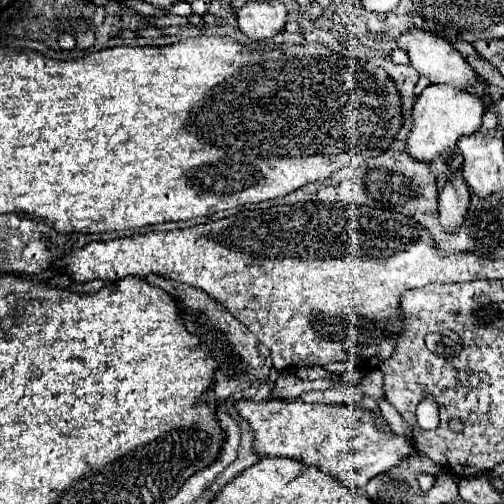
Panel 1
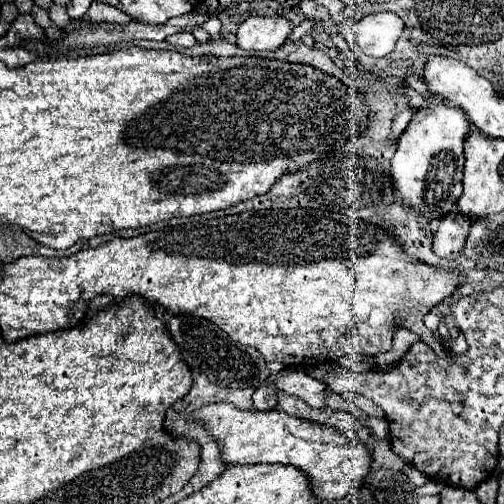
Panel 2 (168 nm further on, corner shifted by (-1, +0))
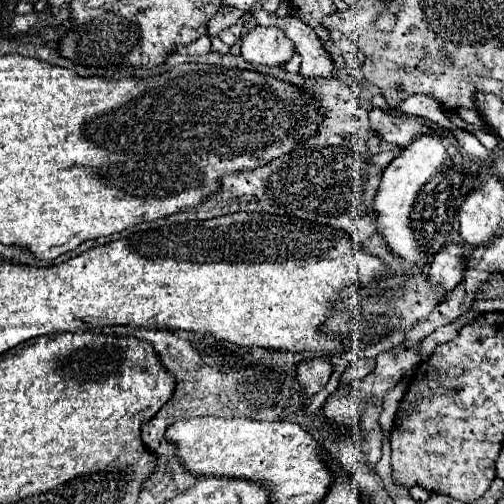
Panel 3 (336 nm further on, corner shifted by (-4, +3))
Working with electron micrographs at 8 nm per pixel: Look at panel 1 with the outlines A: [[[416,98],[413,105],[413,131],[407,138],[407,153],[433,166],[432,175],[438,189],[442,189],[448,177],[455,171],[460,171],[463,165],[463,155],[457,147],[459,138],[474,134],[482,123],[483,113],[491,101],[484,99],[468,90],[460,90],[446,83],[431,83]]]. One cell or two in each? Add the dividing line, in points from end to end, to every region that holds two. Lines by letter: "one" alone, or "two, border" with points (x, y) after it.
A: one

